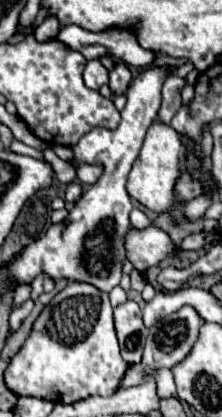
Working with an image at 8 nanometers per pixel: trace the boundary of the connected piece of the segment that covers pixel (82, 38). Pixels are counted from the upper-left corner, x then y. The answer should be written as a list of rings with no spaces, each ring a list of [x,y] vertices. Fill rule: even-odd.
[[[71,24],[61,28],[57,38],[69,48],[79,50],[87,60],[111,54],[125,64],[141,68],[147,68],[155,62],[155,54],[151,54],[151,50],[143,50],[135,34],[131,34],[131,30],[119,30],[119,26],[111,26],[111,30],[103,32],[85,32]]]

